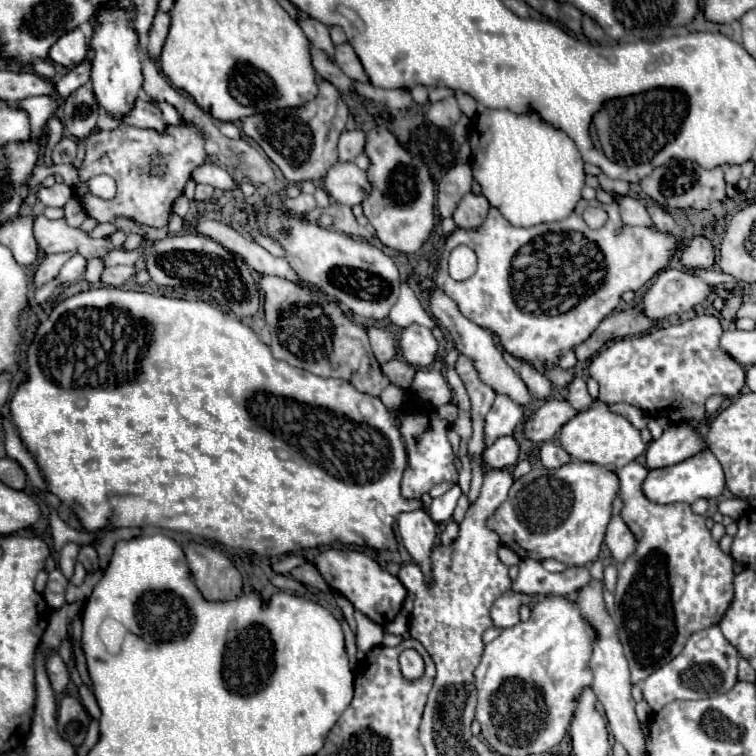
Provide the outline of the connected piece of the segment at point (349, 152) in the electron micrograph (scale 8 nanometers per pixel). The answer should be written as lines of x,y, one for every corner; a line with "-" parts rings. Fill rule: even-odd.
346,130
340,136
340,144
338,144
338,152
340,152
340,160
354,160
362,150
364,150
364,132
362,130

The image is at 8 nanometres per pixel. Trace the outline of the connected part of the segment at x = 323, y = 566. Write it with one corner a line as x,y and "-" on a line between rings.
328,548
322,554
314,556
314,566
318,568
320,576
326,580
326,584
340,592
342,596
346,596
356,610
360,610
362,614
366,614
370,620
374,620
376,624
386,624
390,622
402,608
402,602
406,598
406,588
402,586
402,582
392,576
390,572
386,572
374,558
370,558
364,552
358,550
350,550
350,548

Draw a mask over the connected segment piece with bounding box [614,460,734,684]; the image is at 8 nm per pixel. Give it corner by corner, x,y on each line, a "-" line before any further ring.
634,460
626,464
624,468
618,468
616,474
620,478
620,498
624,500
622,518
628,524
628,528
636,534
638,548
622,564
618,572
618,584
614,592
614,598
616,598
614,622
618,624
618,634
624,644
624,656
628,658
628,664
630,664
632,684
638,684
646,676
650,676
650,672
658,670
662,664
678,656
678,652
682,652
686,640
694,632
720,622
720,618
724,616
734,596
734,588
732,588
734,560
730,560
730,556
720,550
718,542
706,530
706,524
704,524
706,518
694,514
690,510
690,504
682,504
682,502
656,504
644,496
642,484
648,476
646,466

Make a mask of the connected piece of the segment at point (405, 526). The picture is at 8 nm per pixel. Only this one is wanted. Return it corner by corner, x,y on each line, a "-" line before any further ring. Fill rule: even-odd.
424,510
402,512
398,516
398,532
404,542
404,548
420,566
424,578
432,582
432,546
436,540
436,524

